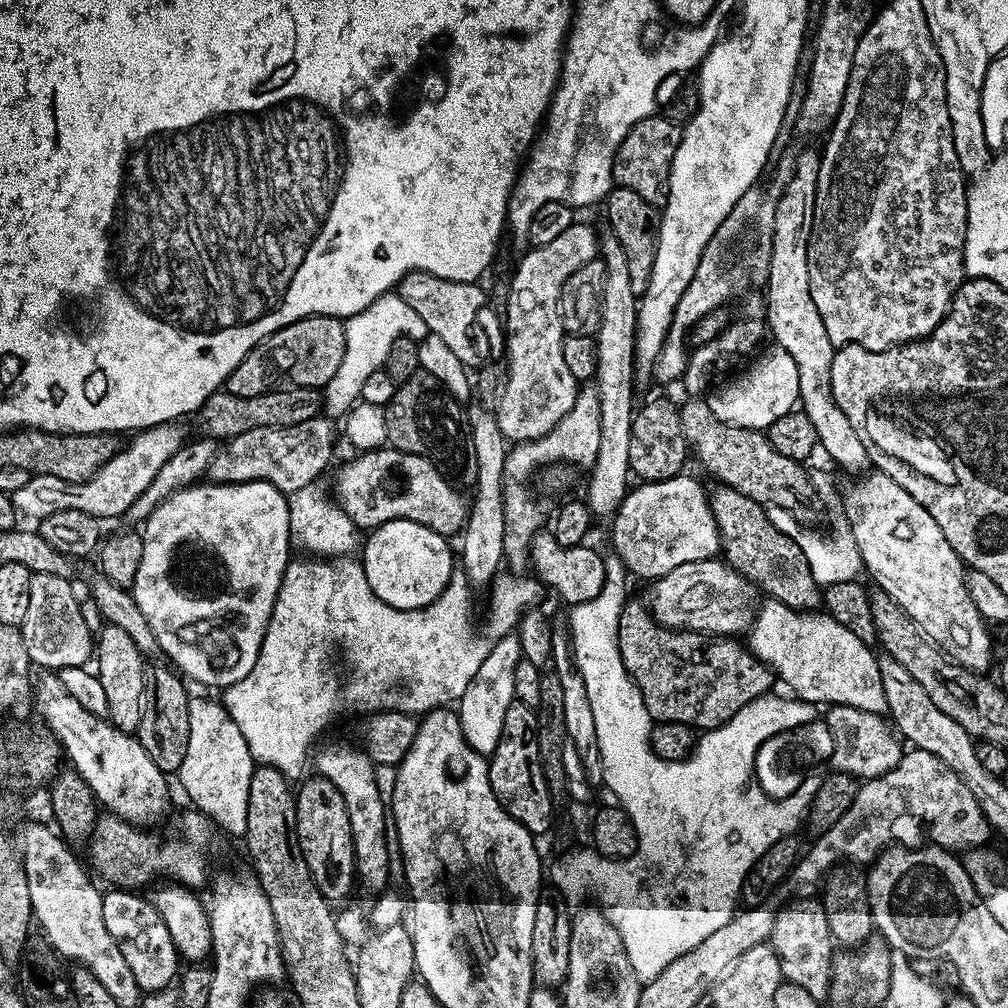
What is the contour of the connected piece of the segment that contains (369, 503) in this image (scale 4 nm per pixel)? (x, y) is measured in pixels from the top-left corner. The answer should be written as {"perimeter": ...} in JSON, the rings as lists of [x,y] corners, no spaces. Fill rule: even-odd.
{"perimeter":[[[385,446],[361,451],[337,470],[334,499],[360,530],[371,530],[391,520],[409,520],[452,538],[463,529],[470,511],[469,497],[460,492],[426,458]]]}

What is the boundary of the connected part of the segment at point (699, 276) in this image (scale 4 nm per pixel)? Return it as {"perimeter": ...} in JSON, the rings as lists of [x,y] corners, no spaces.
{"perimeter":[[[754,186],[738,198],[734,210],[726,214],[722,226],[710,238],[704,247],[702,258],[698,262],[698,270],[686,286],[678,306],[674,310],[672,326],[668,329],[668,339],[664,341],[664,348],[655,362],[654,371],[660,380],[679,381],[684,375],[684,367],[688,365],[689,349],[686,347],[686,337],[692,327],[710,310],[725,307],[735,292],[747,293],[751,284],[763,285],[770,270],[770,254],[772,253],[772,235],[774,234],[774,210],[776,201],[770,195]]]}

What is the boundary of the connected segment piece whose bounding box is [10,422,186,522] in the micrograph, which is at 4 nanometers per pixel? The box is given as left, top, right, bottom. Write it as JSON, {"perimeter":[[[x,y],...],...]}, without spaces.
{"perimeter":[[[169,422],[137,431],[129,448],[128,445],[121,447],[116,456],[110,458],[110,462],[106,462],[98,474],[94,474],[94,478],[81,484],[62,482],[62,478],[30,476],[26,486],[10,493],[12,504],[21,517],[33,516],[36,522],[50,514],[58,514],[58,510],[82,510],[82,514],[97,518],[123,517],[128,507],[142,494],[142,490],[154,482],[158,470],[166,466],[166,460],[174,458],[174,454],[178,454],[178,450],[185,444],[186,435],[182,425],[180,422]]]}

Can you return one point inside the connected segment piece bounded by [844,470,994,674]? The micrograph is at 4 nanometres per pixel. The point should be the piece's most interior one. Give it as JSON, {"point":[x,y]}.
{"point":[903,548]}

